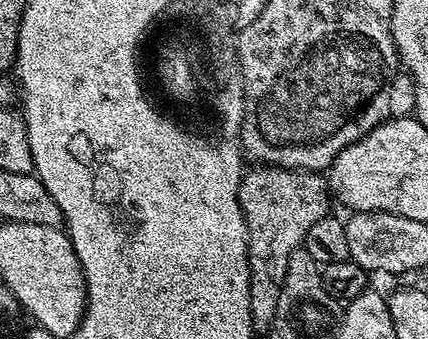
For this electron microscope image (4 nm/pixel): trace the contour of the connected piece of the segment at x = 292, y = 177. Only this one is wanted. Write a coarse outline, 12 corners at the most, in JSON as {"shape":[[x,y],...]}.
{"shape":[[324,174],[240,176],[249,298],[272,300],[307,229],[330,214]]}

